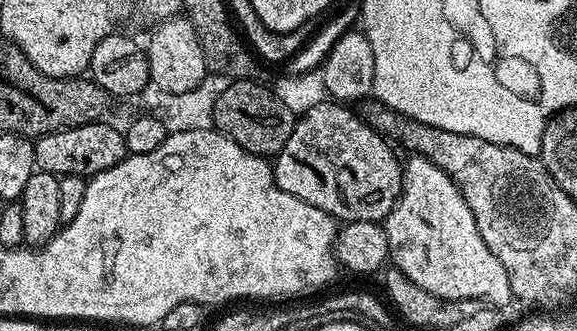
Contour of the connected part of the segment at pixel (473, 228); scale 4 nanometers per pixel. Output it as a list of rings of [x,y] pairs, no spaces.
[[[418,154],[404,159],[401,171],[401,195],[397,198],[397,203],[391,208],[391,212],[385,217],[383,225],[387,232],[389,257],[392,265],[396,269],[403,271],[412,282],[419,284],[419,288],[423,288],[427,292],[431,292],[435,296],[446,298],[447,300],[484,298],[485,301],[492,302],[498,308],[505,308],[508,302],[512,303],[514,301],[513,293],[511,292],[511,280],[507,280],[507,271],[503,269],[503,264],[499,264],[499,260],[495,260],[495,252],[491,252],[491,248],[487,248],[487,244],[483,244],[483,236],[479,236],[479,228],[475,224],[475,216],[471,216],[471,208],[467,208],[467,200],[463,200],[459,188],[451,180],[451,176],[447,176],[447,172],[443,172],[441,168],[435,164],[431,164],[431,160],[427,160]]]

